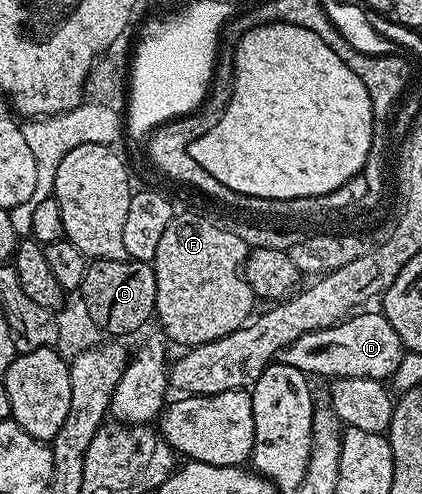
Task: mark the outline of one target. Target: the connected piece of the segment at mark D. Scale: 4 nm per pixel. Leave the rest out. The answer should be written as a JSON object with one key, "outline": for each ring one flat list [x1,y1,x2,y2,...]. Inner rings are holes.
{"outline":[[377,309,365,312,354,312,337,326,329,326,311,334,300,336,284,348,280,361,292,368,300,368,308,376,319,374,322,378,337,380,340,378,371,378,377,382,393,379,396,368,400,368,400,360,404,347,396,328,388,324,386,315]]}

